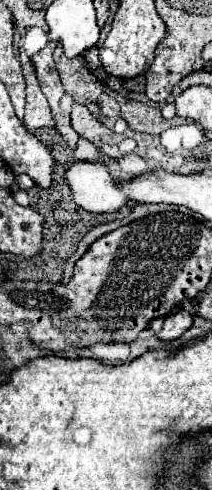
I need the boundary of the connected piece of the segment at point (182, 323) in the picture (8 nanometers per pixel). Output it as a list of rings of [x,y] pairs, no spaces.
[[[178,309],[174,313],[170,313],[166,319],[164,319],[164,325],[162,329],[156,333],[156,337],[160,341],[174,341],[178,337],[182,337],[190,327],[192,327],[192,321],[194,317],[188,315],[184,309]]]

